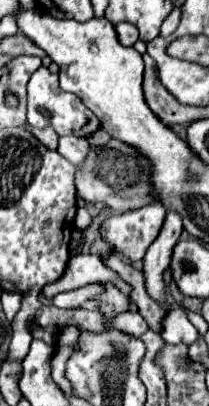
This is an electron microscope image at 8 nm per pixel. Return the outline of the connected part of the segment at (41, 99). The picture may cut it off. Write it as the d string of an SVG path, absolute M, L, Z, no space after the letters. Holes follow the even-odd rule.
M40 66L30 76L30 82L28 82L28 124L34 126L34 128L52 126L58 136L68 136L68 134L74 134L74 136L90 136L90 134L94 134L100 128L98 118L80 102L78 96L72 96L72 94L60 90L58 76L56 74L50 74L50 70L46 66ZM40 106L42 108L48 108L48 112L52 114L50 120L38 112Z

